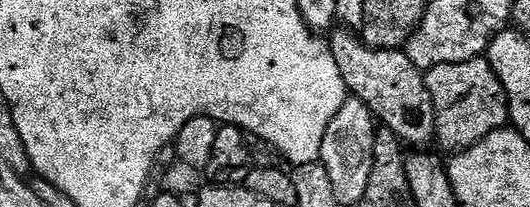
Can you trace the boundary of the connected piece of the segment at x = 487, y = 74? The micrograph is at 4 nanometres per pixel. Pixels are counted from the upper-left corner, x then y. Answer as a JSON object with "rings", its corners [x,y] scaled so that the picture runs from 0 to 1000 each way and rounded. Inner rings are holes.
{"rings":[[[919,275],[879,290],[872,309],[826,309],[806,338],[800,382],[819,502],[821,681],[830,686],[832,715],[843,734],[883,725],[917,676],[925,638],[949,628],[960,604],[958,469]]]}

